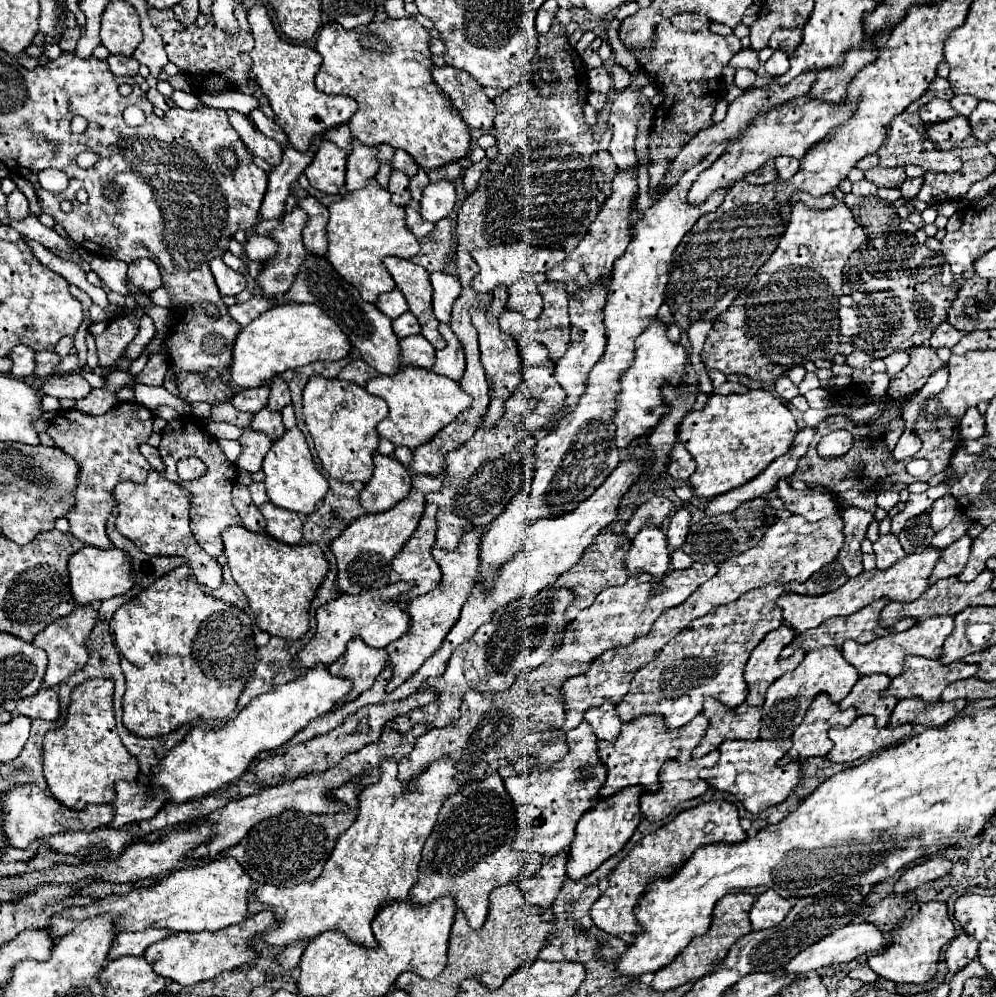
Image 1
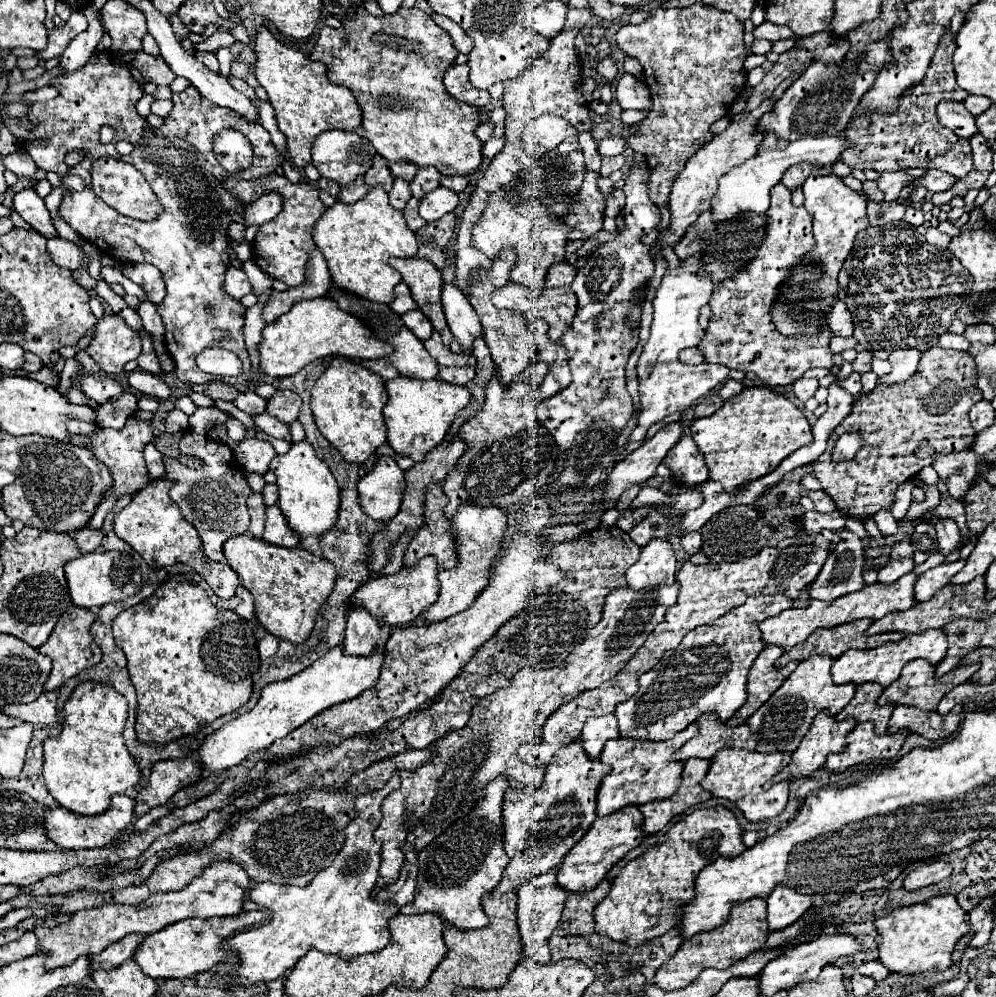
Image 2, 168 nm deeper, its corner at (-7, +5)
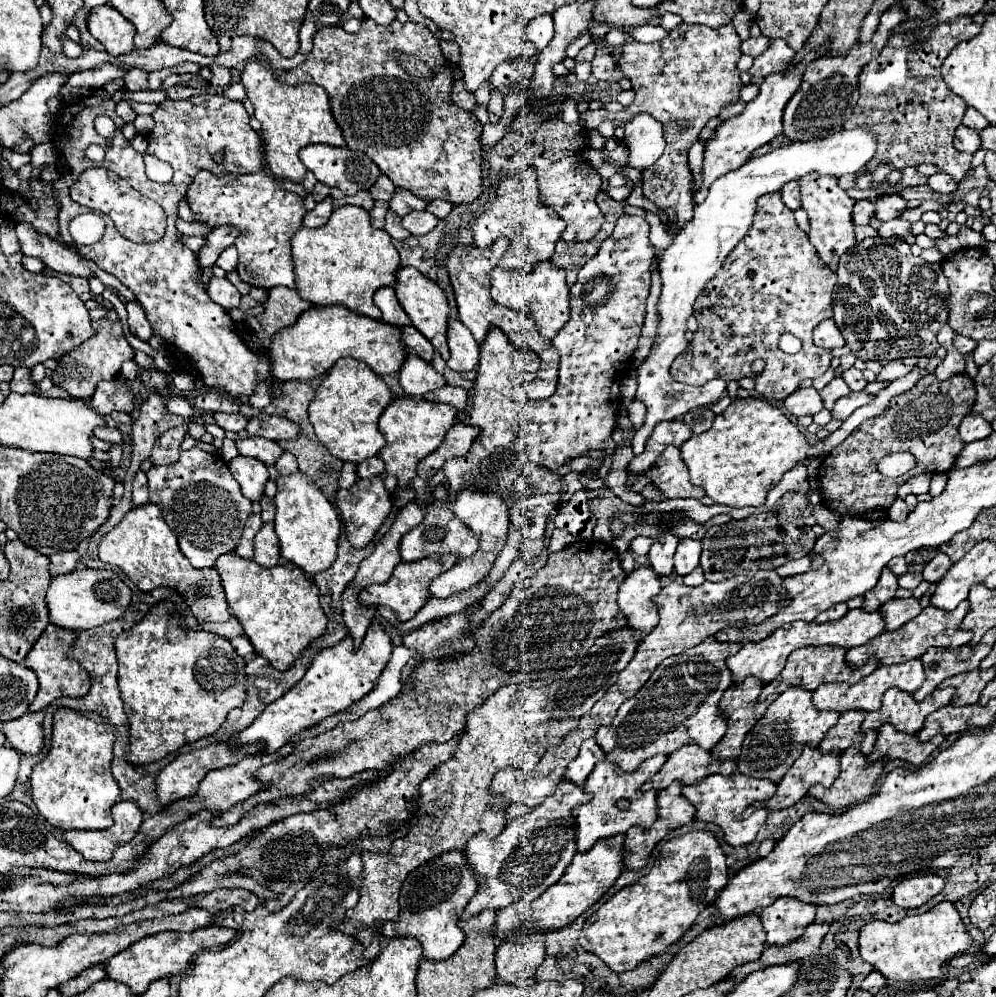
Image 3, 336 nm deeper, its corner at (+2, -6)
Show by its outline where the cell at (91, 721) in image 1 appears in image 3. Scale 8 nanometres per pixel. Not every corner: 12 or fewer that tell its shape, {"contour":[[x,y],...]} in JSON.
{"contour":[[71,708],[33,766],[39,814],[103,830],[119,802],[115,734]]}

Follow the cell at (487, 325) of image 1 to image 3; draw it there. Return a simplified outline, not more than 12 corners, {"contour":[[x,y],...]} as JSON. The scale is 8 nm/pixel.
{"contour":[[507,240],[485,252],[453,248],[447,260],[459,320],[483,344],[497,326],[529,348],[517,312],[489,296]]}

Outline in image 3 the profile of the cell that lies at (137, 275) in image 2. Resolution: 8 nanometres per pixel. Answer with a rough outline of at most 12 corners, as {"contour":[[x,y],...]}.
{"contour":[[137,300],[125,302],[131,334],[149,340],[153,328]]}

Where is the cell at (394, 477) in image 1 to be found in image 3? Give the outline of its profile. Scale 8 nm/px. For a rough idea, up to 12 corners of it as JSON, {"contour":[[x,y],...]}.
{"contour":[[383,478],[357,480],[337,492],[347,538],[373,540],[391,514]]}

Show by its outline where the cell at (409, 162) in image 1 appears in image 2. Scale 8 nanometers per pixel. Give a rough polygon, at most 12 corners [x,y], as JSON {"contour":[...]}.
{"contour":[[388,163],[394,177],[408,183],[418,171],[416,165]]}

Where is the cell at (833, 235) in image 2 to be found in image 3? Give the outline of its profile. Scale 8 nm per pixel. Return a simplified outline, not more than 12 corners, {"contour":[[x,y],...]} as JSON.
{"contour":[[807,174],[801,208],[825,266],[857,244],[855,200],[833,176]]}

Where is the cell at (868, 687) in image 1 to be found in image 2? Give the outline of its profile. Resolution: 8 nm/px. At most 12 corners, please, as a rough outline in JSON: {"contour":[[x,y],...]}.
{"contour":[[856,687],[856,695],[836,717],[872,721],[876,735],[886,733],[894,707],[878,705],[884,687]]}

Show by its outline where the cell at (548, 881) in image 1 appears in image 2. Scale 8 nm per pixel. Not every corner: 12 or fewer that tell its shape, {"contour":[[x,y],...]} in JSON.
{"contour":[[556,869],[518,891],[522,951],[532,957],[554,933],[566,891]]}

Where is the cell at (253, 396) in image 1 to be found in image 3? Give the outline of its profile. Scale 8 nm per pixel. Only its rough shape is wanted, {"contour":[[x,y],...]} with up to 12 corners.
{"contour":[[241,412],[213,414],[223,430],[245,430],[249,422]]}

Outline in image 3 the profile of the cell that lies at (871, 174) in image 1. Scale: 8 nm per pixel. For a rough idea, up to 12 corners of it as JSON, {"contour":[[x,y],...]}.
{"contour":[[899,194],[875,200],[875,218],[897,218],[907,204]]}

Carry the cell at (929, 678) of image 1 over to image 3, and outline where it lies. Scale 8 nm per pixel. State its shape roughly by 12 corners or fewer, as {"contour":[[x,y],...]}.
{"contour":[[889,688],[883,706],[867,712],[863,732],[885,722],[917,734],[925,718],[945,706],[955,688],[937,688],[925,700]]}

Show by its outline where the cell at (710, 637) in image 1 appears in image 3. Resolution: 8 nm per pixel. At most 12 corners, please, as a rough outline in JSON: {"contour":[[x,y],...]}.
{"contour":[[711,636],[665,658],[595,740],[631,772],[727,730],[725,660]]}

